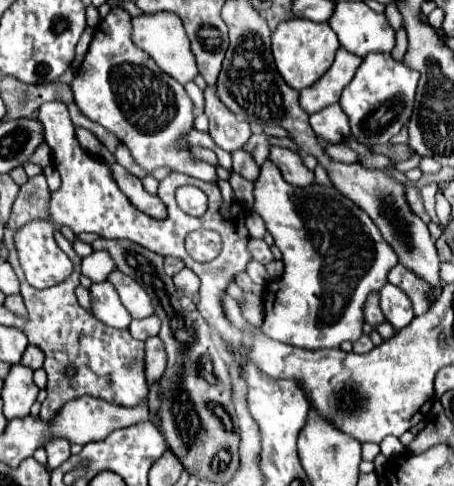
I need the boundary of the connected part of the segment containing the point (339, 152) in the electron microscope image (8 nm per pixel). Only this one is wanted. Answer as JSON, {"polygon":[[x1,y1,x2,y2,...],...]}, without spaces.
{"polygon":[[339,144,339,146,327,146,325,148,325,154,335,160,335,162,357,162,357,154,347,146,347,144]]}

